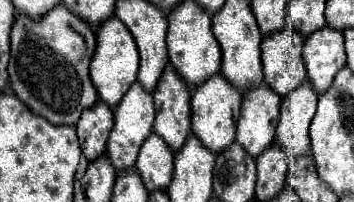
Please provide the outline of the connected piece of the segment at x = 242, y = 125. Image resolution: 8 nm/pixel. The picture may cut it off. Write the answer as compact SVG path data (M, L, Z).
M264 83L244 95L236 127L236 141L242 145L242 149L246 149L250 157L256 159L266 151L266 147L274 143L280 105L282 99L272 89L266 89Z

